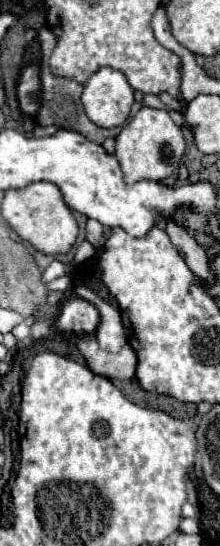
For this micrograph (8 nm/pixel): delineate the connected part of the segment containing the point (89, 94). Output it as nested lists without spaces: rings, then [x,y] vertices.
[[[101,68],[83,84],[81,102],[91,122],[101,128],[121,126],[133,104],[133,88],[127,84],[123,72]]]

